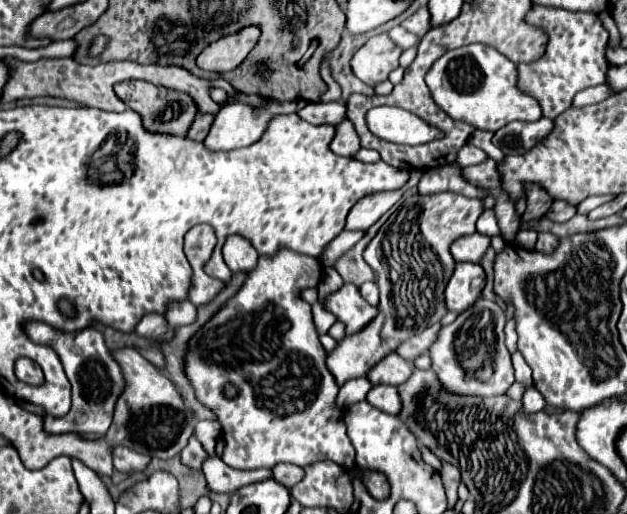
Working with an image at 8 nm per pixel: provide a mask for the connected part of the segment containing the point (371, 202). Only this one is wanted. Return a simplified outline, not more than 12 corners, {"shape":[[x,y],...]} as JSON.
{"shape":[[410,182],[384,194],[362,198],[348,214],[346,230],[368,230],[400,196],[418,184]]}

